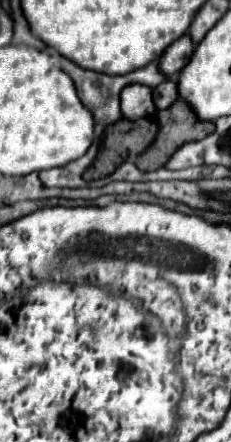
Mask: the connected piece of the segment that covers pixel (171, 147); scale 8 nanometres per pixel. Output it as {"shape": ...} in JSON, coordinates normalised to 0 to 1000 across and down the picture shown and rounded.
{"shape":[[[762,226],[736,244],[719,249],[684,249],[675,253],[675,267],[684,267],[684,303],[675,303],[675,317],[649,326],[641,339],[623,339],[597,357],[589,357],[589,380],[606,385],[675,385],[693,376],[710,376],[727,367],[727,357],[779,335],[797,330],[805,321],[840,321],[840,317],[874,317],[892,312],[900,303],[926,299],[926,276],[874,276],[840,262],[840,253],[814,244],[814,235],[797,226]]]}

